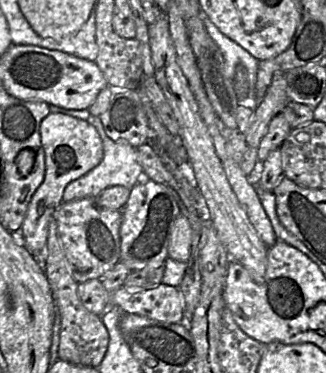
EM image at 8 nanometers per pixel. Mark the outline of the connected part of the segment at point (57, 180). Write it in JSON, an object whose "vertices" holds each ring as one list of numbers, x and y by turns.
{"vertices":[[49,113,41,122,41,144,45,153,45,177,33,195,19,231,20,241,45,269,48,225,62,202,66,186,95,168,104,154,103,142,95,126,87,120,63,113]]}

